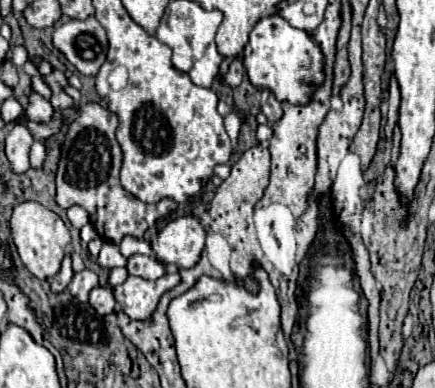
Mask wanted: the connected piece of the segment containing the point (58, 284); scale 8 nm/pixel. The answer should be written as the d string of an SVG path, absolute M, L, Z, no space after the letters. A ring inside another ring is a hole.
M66 254L64 260L62 260L62 268L60 268L60 272L52 278L50 288L52 288L54 292L62 292L62 290L70 284L72 276L74 276L74 272L72 272L72 258L70 258L70 254Z

